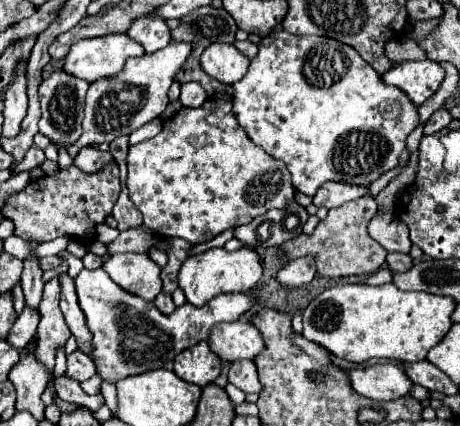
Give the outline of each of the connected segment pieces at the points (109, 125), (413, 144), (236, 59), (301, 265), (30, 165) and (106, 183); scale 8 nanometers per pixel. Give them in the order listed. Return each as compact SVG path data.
M172 42L156 54L144 54L140 58L128 58L124 70L112 78L102 78L90 84L86 92L86 108L82 120L82 136L76 146L112 142L118 136L130 134L140 126L158 118L168 104L168 88L174 82L176 72L186 62L192 46Z
M424 124L422 126L419 125L408 135L406 147L410 154L418 150L420 139L423 137L423 128Z
M214 42L200 56L202 70L222 84L236 84L248 70L250 60L234 46L224 42Z
M300 256L290 260L280 272L278 272L278 282L286 286L304 286L312 282L316 274L316 262L314 256Z
M32 145L31 148L26 152L24 160L15 168L14 175L19 174L20 172L36 168L40 166L45 160L45 154L43 150L37 148L35 145Z
M114 162L92 174L86 174L72 164L52 176L44 174L42 178L30 180L24 190L8 196L2 206L2 216L12 220L14 236L28 242L48 242L58 236L70 236L90 248L96 240L94 226L104 224L104 220L112 214L112 206L116 204L120 190L118 166Z

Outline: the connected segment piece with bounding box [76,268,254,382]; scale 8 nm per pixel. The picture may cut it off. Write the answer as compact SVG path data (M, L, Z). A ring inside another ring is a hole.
M102 268L82 270L76 278L76 292L88 328L94 334L92 356L98 376L108 378L112 382L162 368L166 362L174 360L174 356L182 350L206 340L210 328L216 322L238 320L244 312L248 312L254 306L254 298L250 298L248 294L218 294L200 308L184 304L176 308L174 314L164 316L156 310L152 302L144 302L142 298L132 296L126 290L120 290L120 286L116 286Z

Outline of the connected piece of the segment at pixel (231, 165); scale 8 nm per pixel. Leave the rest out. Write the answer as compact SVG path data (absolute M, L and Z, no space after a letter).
M208 98L208 100L206 100L202 106L198 106L198 108L182 108L182 110L178 110L170 120L164 120L162 130L160 130L154 138L144 140L144 142L132 146L132 148L128 150L128 182L126 182L126 186L128 186L130 200L132 200L134 206L142 212L142 216L144 216L144 226L146 226L148 230L152 230L152 232L158 234L158 236L182 238L182 240L188 240L188 242L192 242L192 244L208 242L208 240L212 240L214 236L218 236L220 232L224 232L224 230L228 230L228 228L236 228L236 226L248 224L252 218L256 218L256 216L268 212L270 208L282 208L282 206L286 206L288 202L294 200L294 186L292 186L292 182L290 182L290 174L288 174L286 166L284 166L280 160L276 160L274 156L266 154L260 146L256 146L256 144L248 138L246 130L236 122L236 114L234 114L234 110L232 110L232 102L230 102L230 100L218 100L218 98Z

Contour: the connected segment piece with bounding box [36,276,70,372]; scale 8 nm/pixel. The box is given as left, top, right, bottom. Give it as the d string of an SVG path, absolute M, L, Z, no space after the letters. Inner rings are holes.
M54 276L44 286L44 296L38 306L40 312L40 324L36 332L36 358L52 372L54 370L54 356L56 352L66 344L70 338L70 330L64 322L64 316L58 306L60 300L60 280Z

